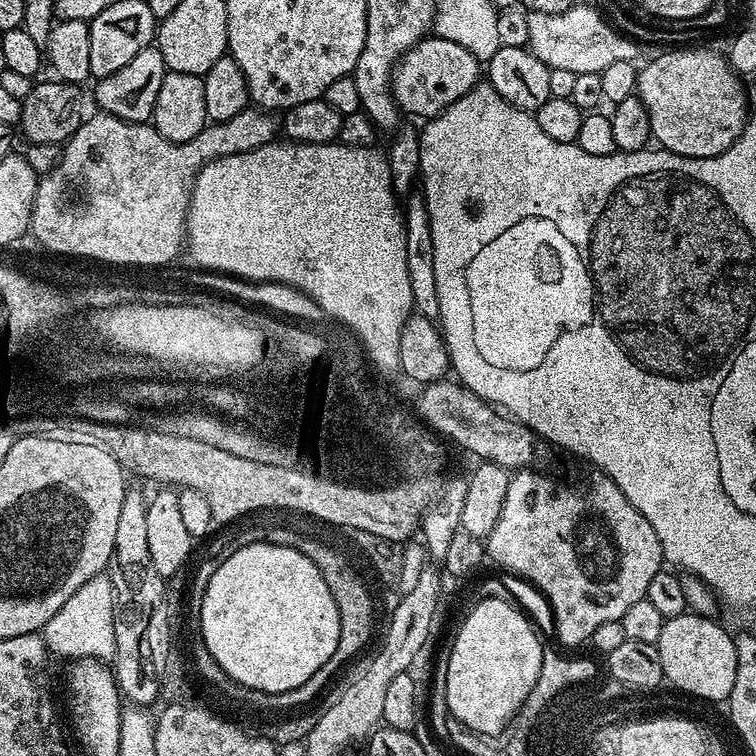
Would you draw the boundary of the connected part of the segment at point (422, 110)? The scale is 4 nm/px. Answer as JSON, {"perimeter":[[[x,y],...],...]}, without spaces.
{"perimeter":[[[432,34],[405,54],[392,74],[392,96],[401,113],[435,118],[482,80],[482,64],[470,50]]]}

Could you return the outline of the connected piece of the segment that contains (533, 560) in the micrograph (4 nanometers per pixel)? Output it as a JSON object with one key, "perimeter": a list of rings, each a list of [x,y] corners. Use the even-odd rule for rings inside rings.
{"perimeter":[[[520,470],[512,476],[510,486],[506,490],[506,502],[502,506],[502,514],[498,518],[498,523],[494,526],[492,533],[486,538],[486,556],[489,561],[493,560],[505,573],[518,576],[527,580],[538,591],[545,596],[552,607],[553,622],[555,624],[555,639],[560,639],[564,644],[585,644],[592,639],[594,630],[602,626],[605,622],[620,621],[622,614],[634,606],[634,602],[645,599],[648,594],[650,581],[654,579],[654,574],[662,571],[662,565],[666,557],[663,548],[659,544],[658,536],[654,532],[654,527],[634,508],[632,503],[618,490],[615,482],[609,476],[603,474],[593,475],[593,480],[585,488],[567,488],[564,484],[559,484],[556,480],[551,480],[548,476],[543,476],[540,470]]]}

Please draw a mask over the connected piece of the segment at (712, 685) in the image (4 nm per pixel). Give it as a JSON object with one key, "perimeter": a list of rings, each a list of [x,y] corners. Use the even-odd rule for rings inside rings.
{"perimeter":[[[689,610],[681,616],[664,621],[662,638],[656,649],[662,658],[665,681],[673,689],[678,686],[692,688],[692,696],[728,696],[734,690],[736,673],[736,641],[715,619],[698,616]]]}

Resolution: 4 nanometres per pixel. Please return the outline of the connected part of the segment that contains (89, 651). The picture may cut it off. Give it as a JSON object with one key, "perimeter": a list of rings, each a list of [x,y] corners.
{"perimeter":[[[107,575],[95,576],[72,595],[70,602],[50,618],[42,629],[45,647],[53,657],[69,656],[75,662],[85,658],[108,662],[116,655],[114,646],[114,610],[116,595]]]}

